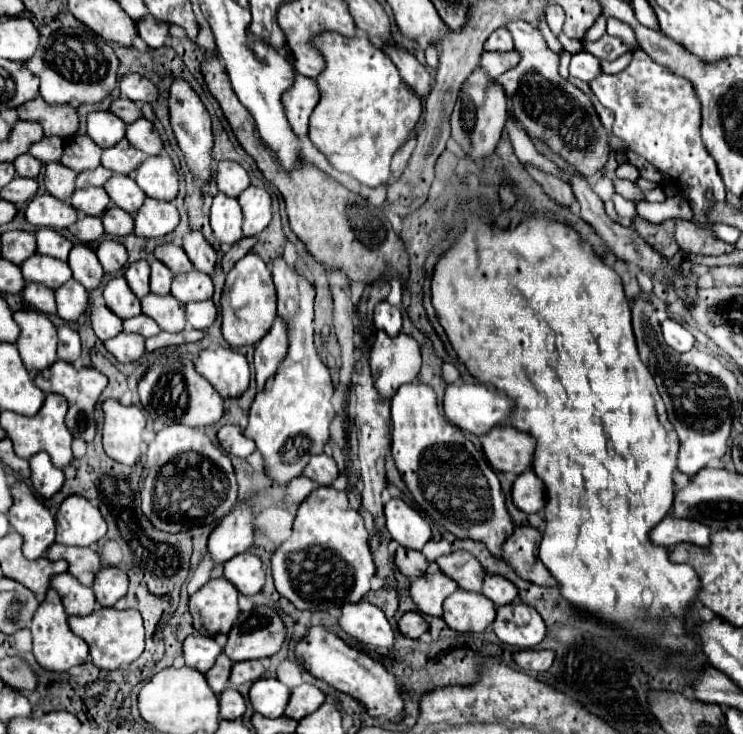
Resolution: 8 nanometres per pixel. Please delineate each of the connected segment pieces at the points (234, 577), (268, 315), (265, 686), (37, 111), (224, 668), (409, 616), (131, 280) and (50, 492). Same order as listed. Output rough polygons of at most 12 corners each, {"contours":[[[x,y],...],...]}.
{"contours":[[[251,551],[225,563],[225,579],[239,593],[265,585],[263,563]],[[247,253],[227,273],[221,315],[231,347],[271,327],[277,293],[267,263]],[[259,679],[251,705],[265,717],[281,717],[291,689],[277,679]],[[41,97],[17,109],[37,121],[45,135],[61,139],[79,129],[71,105],[49,105]],[[219,655],[205,673],[209,687],[221,695],[229,687],[233,661]],[[409,611],[399,621],[399,631],[419,639],[429,631],[421,613]],[[145,259],[125,269],[131,291],[141,299],[149,293],[149,263]],[[43,451],[29,459],[31,483],[45,499],[61,489],[63,471]]]}

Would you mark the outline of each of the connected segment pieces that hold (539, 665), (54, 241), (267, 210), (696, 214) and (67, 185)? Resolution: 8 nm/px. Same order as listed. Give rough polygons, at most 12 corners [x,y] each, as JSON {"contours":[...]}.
{"contours":[[[517,651],[513,659],[521,669],[545,673],[553,651]],[[37,229],[37,253],[67,261],[73,245],[55,229]],[[247,187],[239,197],[243,235],[259,235],[271,221],[271,197]],[[637,49],[589,87],[613,135],[687,185],[693,223],[713,235],[725,201],[699,135],[693,83]],[[45,163],[45,187],[67,201],[75,191],[75,171]]]}

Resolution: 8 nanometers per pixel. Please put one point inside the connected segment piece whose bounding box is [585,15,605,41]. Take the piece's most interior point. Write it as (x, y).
(597, 29)

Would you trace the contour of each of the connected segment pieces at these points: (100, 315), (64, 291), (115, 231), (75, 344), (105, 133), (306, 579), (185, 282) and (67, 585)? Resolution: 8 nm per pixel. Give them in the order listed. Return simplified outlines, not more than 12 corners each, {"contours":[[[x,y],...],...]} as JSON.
{"contours":[[[91,303],[95,335],[105,341],[123,331],[105,305]],[[69,279],[55,291],[57,315],[77,321],[87,309],[87,289]],[[107,207],[105,233],[115,239],[133,233],[133,217],[127,211]],[[59,327],[57,357],[75,363],[81,355],[79,333]],[[111,111],[87,115],[87,135],[99,147],[125,137],[125,123]],[[317,487],[271,557],[303,611],[359,603],[375,575],[347,491]],[[191,269],[173,277],[171,295],[181,303],[213,295],[207,273]],[[71,573],[51,579],[67,615],[89,615],[95,609],[91,587]]]}

